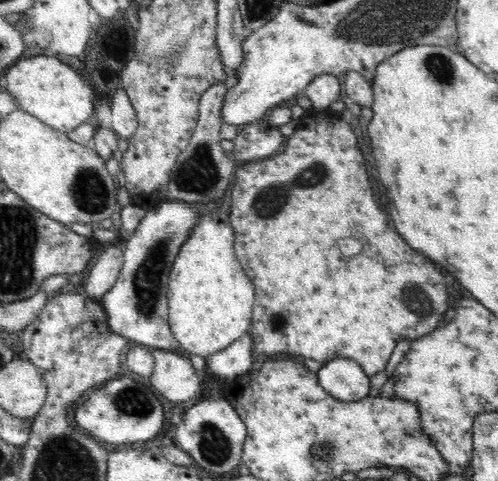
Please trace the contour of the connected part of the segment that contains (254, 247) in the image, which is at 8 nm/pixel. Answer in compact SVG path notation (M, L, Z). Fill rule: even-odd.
M321 109L316 114L307 114L302 118L294 133L285 138L283 152L269 159L246 162L243 166L237 166L235 186L229 193L231 196L230 220L231 225L235 228L235 242L233 242L235 254L255 288L255 304L253 304L251 330L249 330L255 341L254 348L261 354L267 354L272 358L277 355L290 354L290 356L311 358L321 364L327 364L337 357L345 356L359 364L369 378L373 378L377 372L385 371L389 364L389 356L395 350L399 340L405 340L405 338L411 341L417 340L447 322L444 317L453 313L449 303L452 297L441 271L435 268L431 262L427 262L423 256L413 252L407 246L407 242L399 234L395 234L395 226L391 226L391 218L387 218L387 214L383 212L383 208L379 206L379 202L375 198L375 192L369 182L365 158L363 158L358 146L359 142L350 125L351 123L342 120L339 114L333 113L330 109Z

